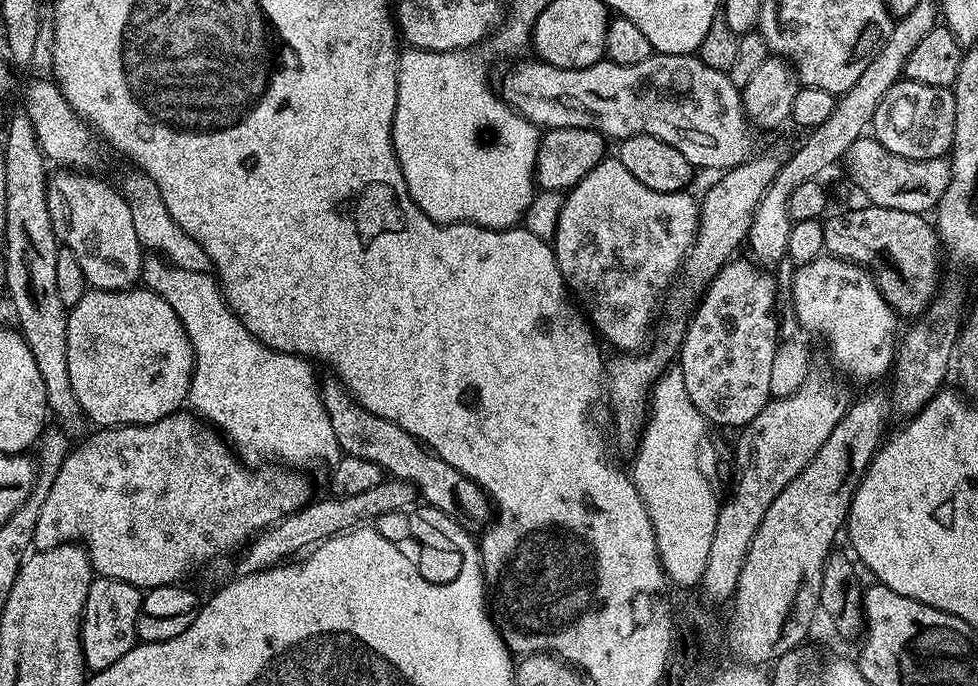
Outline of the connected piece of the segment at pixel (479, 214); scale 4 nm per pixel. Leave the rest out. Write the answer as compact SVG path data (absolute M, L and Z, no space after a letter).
M409 47L408 52L401 51L398 56L396 81L398 82L398 98L396 113L392 123L392 145L396 151L398 162L402 166L402 174L406 178L406 186L410 198L423 210L435 224L477 224L483 228L515 228L523 221L532 197L538 191L536 177L536 155L540 145L541 129L531 124L526 117L513 112L495 91L488 89L484 81L484 72L472 61L473 53L462 52L427 52L421 48Z

